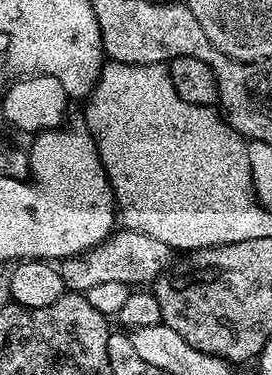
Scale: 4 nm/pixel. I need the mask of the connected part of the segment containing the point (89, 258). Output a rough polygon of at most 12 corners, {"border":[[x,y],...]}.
{"border":[[123,227],[57,266],[67,291],[151,285],[149,235]]}

